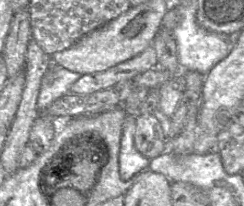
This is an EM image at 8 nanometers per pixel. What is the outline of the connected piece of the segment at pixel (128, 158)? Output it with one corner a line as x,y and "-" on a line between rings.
127,114
123,124
119,153
119,173
120,178
124,181
129,181
148,169
151,161
136,149
134,144
136,115

